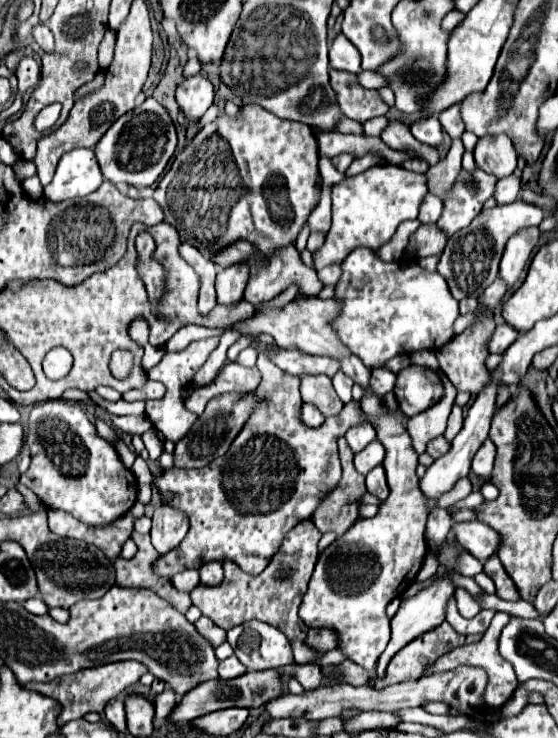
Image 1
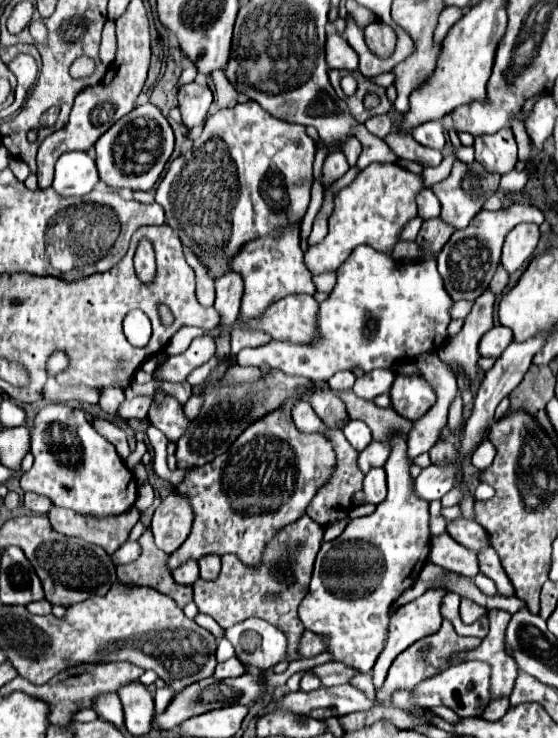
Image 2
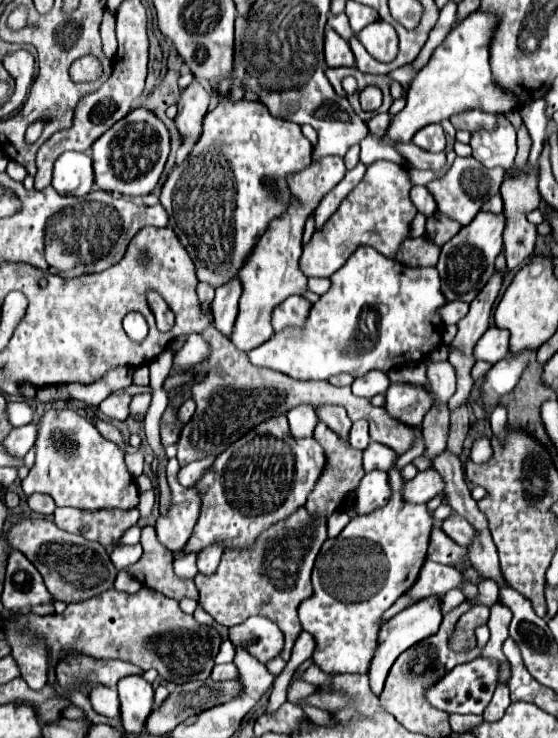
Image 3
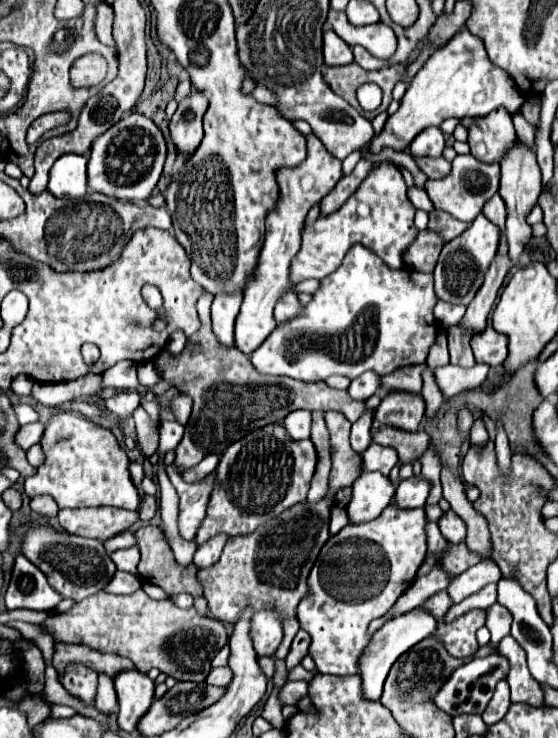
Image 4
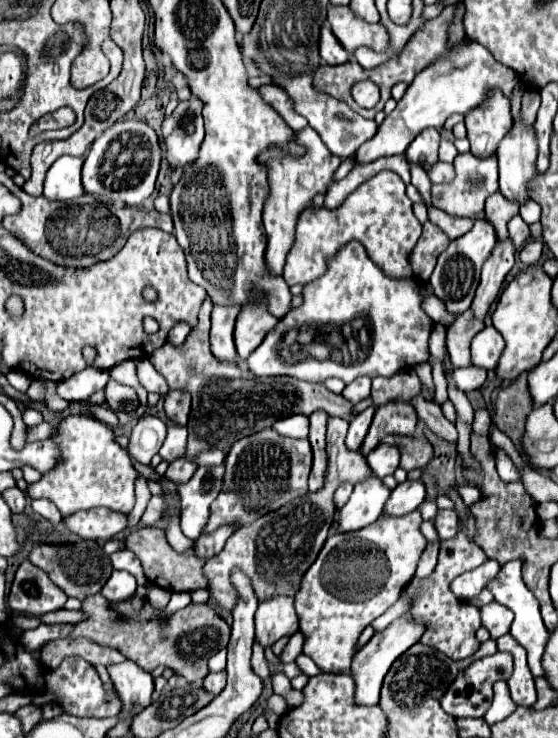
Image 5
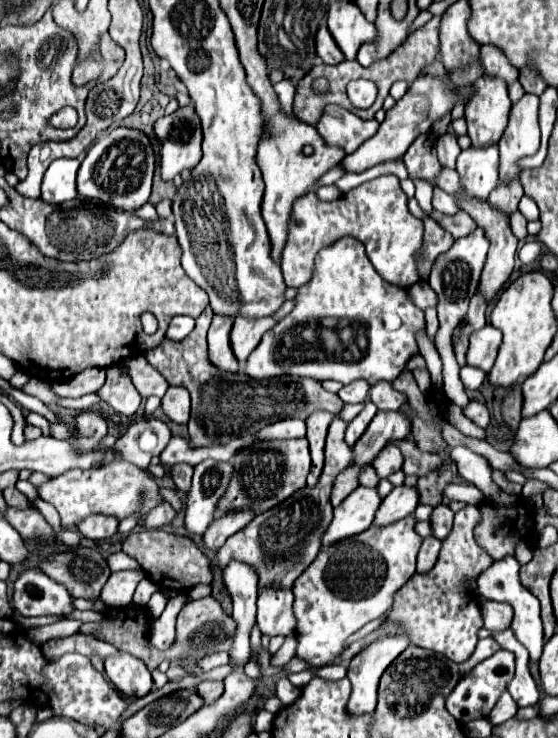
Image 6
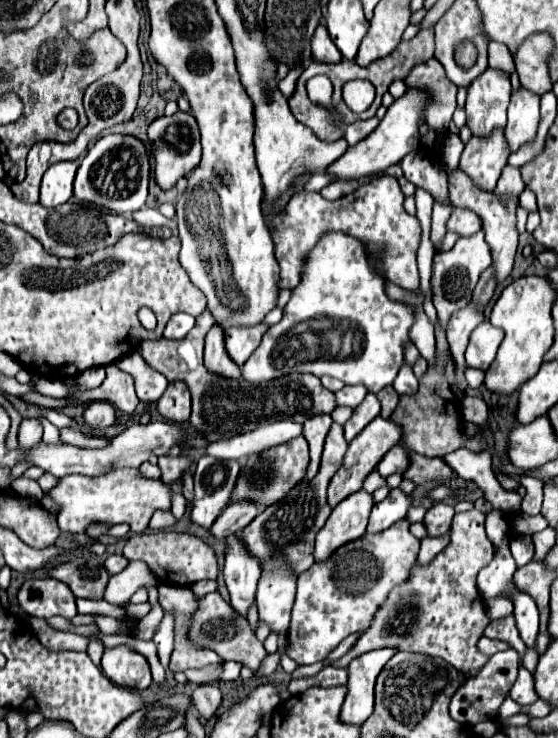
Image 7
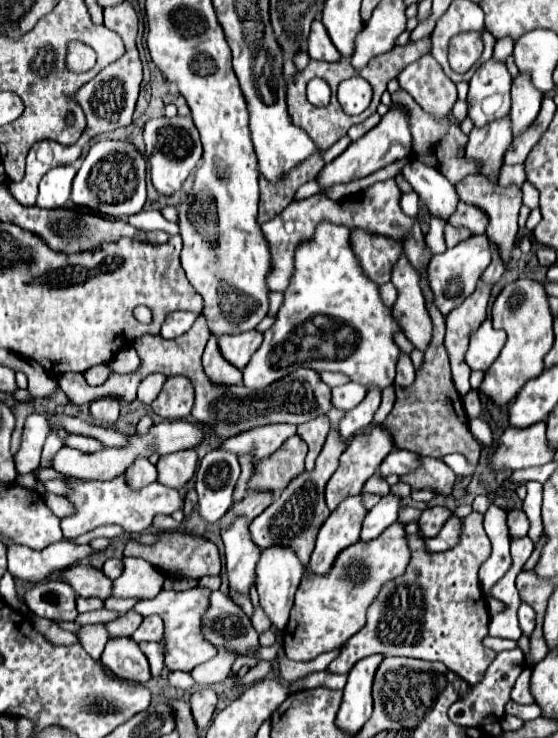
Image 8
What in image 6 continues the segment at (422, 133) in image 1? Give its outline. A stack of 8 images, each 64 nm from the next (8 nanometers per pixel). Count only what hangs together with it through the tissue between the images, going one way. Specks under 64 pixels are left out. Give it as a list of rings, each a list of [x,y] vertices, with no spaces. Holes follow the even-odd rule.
[[[430,130],[424,136],[418,136],[418,140],[410,146],[410,150],[404,154],[404,166],[408,170],[408,178],[426,180],[432,186],[436,186],[436,176],[440,174],[440,162],[436,158],[436,134]]]

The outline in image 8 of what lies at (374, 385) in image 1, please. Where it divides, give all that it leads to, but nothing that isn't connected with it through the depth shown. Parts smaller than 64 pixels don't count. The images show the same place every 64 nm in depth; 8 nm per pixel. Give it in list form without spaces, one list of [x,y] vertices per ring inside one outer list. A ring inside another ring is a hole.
[[[348,382],[344,386],[336,386],[332,388],[332,406],[338,410],[352,410],[356,404],[360,404],[366,396],[366,388],[356,384],[356,382]]]

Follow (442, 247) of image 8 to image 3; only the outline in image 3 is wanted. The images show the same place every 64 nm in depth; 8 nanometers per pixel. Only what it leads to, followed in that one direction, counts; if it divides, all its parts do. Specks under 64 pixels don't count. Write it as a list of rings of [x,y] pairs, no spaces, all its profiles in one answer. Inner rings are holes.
[[[456,158],[452,168],[438,180],[432,180],[426,188],[434,196],[438,212],[446,214],[459,222],[463,227],[468,225],[474,216],[480,212],[482,204],[488,200],[488,190],[494,186],[494,194],[498,194],[502,184],[504,170],[502,168],[486,168],[478,160],[470,158]]]

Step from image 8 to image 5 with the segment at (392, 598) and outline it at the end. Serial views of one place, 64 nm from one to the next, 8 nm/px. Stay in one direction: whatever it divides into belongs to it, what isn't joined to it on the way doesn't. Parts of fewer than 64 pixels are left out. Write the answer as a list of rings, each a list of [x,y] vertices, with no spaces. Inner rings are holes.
[[[462,516],[458,518],[458,534],[452,540],[442,540],[440,546],[440,556],[438,556],[438,566],[434,568],[434,572],[428,578],[412,578],[410,584],[402,590],[402,596],[406,596],[406,592],[412,592],[410,596],[410,614],[414,620],[424,622],[424,634],[420,638],[422,644],[438,648],[440,652],[444,652],[446,656],[450,656],[452,660],[464,660],[468,656],[472,656],[480,642],[476,640],[476,630],[482,626],[480,622],[480,610],[476,606],[472,606],[470,602],[458,600],[452,592],[450,592],[450,584],[456,576],[470,572],[472,568],[482,566],[488,556],[484,554],[482,548],[478,548],[468,534],[464,532],[464,522]]]

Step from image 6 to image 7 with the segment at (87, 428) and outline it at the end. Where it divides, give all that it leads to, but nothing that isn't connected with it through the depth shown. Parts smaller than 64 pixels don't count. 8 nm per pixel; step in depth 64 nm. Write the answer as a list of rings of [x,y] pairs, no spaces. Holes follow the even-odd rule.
[[[90,402],[86,406],[84,420],[92,434],[102,434],[108,426],[116,422],[116,408],[108,402]]]

